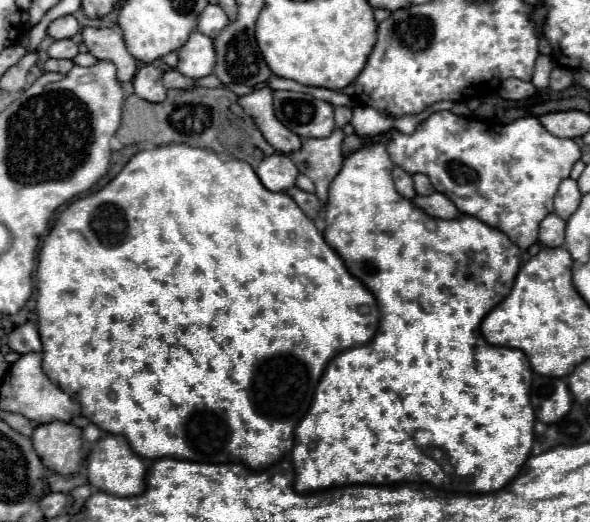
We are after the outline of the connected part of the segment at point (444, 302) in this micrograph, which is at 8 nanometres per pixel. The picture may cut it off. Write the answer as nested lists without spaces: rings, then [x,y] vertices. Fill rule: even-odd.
[[[374,136],[366,138],[366,144],[362,150],[350,154],[344,158],[342,170],[330,184],[330,196],[326,204],[326,230],[324,238],[326,242],[338,252],[338,256],[344,260],[348,272],[358,278],[376,298],[378,312],[380,312],[380,326],[374,334],[374,340],[362,346],[348,348],[340,354],[336,354],[328,364],[326,370],[316,386],[314,402],[306,414],[306,418],[296,426],[294,430],[294,446],[290,450],[296,480],[294,488],[298,492],[318,492],[326,488],[338,488],[338,486],[350,486],[350,484],[398,484],[398,482],[420,482],[434,488],[444,488],[452,492],[494,492],[502,490],[510,478],[516,478],[522,464],[530,456],[532,442],[534,442],[534,422],[536,414],[530,406],[528,396],[528,384],[532,382],[532,368],[526,360],[526,354],[518,348],[500,348],[494,344],[488,344],[480,336],[480,320],[498,304],[506,294],[510,292],[514,278],[520,268],[520,248],[510,242],[506,234],[502,234],[496,228],[490,228],[488,224],[480,222],[474,216],[460,216],[456,220],[440,220],[428,216],[422,208],[414,206],[410,200],[402,198],[392,182],[392,160],[386,152],[386,138]]]

